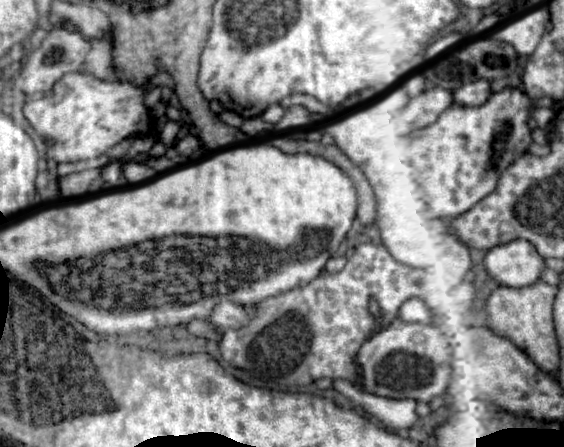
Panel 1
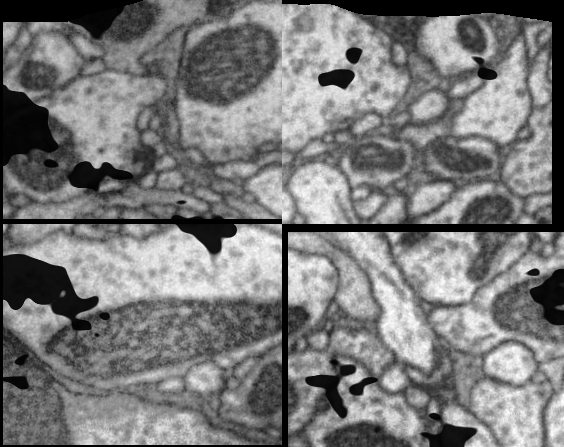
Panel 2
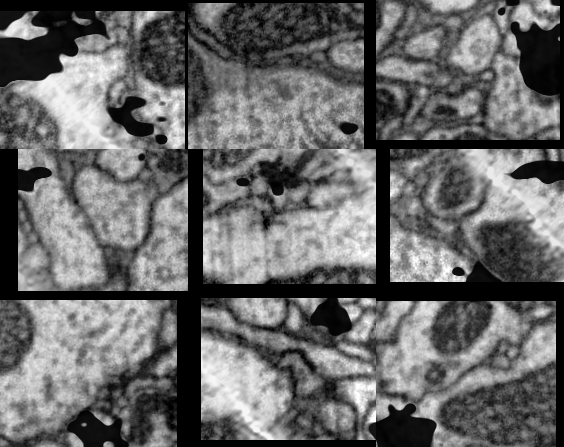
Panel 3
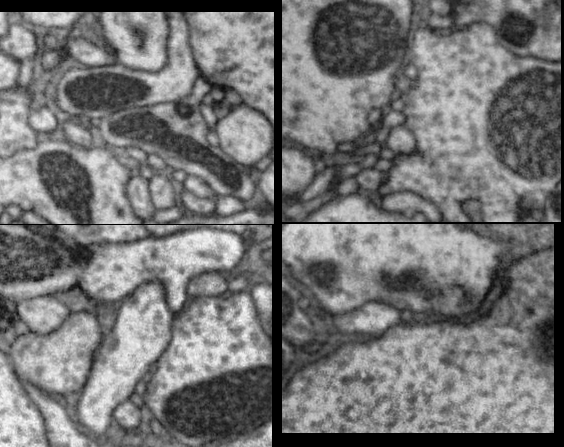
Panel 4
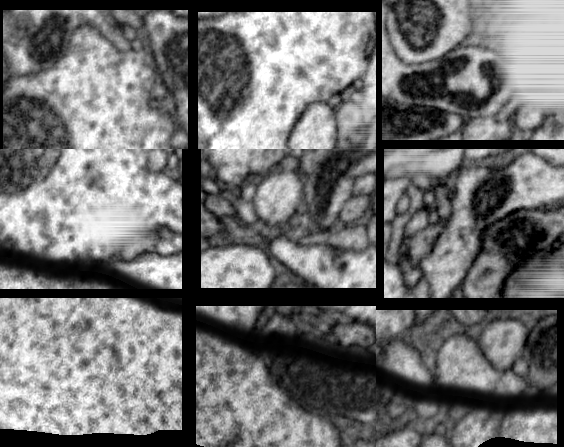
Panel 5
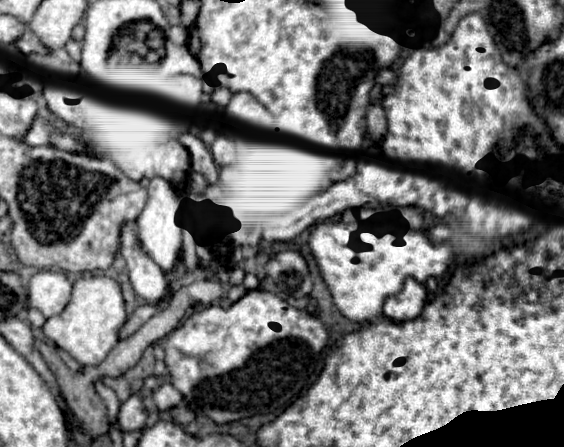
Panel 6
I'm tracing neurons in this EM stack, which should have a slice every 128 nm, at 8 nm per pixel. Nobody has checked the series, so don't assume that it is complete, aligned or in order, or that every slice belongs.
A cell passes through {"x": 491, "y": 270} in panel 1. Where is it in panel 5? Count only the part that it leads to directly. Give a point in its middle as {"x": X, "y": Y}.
{"x": 504, "y": 342}

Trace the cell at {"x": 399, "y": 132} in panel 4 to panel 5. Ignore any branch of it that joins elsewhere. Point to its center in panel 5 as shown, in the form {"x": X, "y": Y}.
{"x": 157, "y": 160}

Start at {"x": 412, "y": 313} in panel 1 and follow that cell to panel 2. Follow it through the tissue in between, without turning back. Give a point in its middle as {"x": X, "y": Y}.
{"x": 395, "y": 381}

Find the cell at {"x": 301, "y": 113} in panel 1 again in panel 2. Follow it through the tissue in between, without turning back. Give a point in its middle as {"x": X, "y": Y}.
{"x": 278, "y": 191}

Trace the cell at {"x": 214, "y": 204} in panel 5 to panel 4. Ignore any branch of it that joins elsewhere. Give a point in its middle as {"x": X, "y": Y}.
{"x": 370, "y": 180}

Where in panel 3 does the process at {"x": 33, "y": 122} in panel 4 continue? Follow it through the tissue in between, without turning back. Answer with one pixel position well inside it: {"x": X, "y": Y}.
{"x": 439, "y": 107}

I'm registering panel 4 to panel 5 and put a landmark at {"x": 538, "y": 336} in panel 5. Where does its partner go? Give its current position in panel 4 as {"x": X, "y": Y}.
{"x": 3, "y": 306}

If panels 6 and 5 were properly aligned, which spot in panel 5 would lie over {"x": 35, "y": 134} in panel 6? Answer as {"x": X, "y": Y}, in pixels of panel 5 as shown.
{"x": 541, "y": 183}

